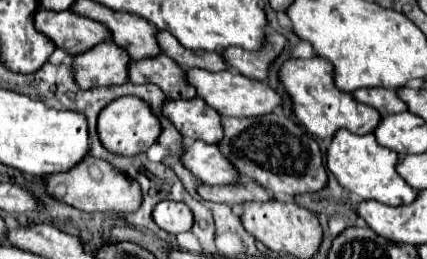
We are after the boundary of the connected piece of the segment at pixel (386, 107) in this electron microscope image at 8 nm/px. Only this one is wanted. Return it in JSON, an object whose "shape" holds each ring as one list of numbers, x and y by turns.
{"shape":[[378,87,378,89,356,89,352,95,360,103,366,103,366,105,378,109,382,117,392,115,392,113,402,113,402,111,408,109,406,103,396,95,394,89,384,89,384,87]]}

